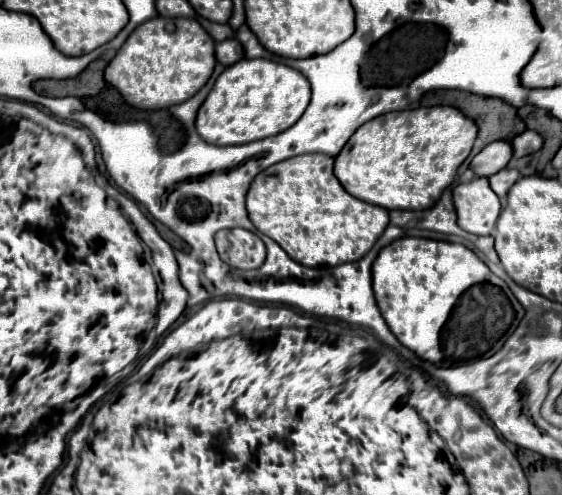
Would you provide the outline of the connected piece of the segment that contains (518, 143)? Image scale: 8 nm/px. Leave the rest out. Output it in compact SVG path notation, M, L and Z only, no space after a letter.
M525 131L513 139L513 157L525 157L541 149L543 139L535 131Z

